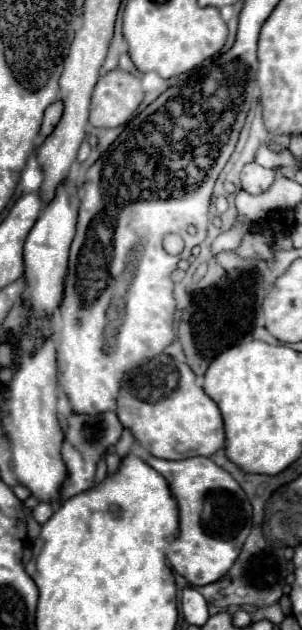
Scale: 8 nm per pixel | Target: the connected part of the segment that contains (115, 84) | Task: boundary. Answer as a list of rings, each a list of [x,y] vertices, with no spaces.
[[[113,69],[95,85],[89,123],[95,127],[125,125],[133,119],[143,97],[145,91],[141,89],[139,77],[121,69]]]

